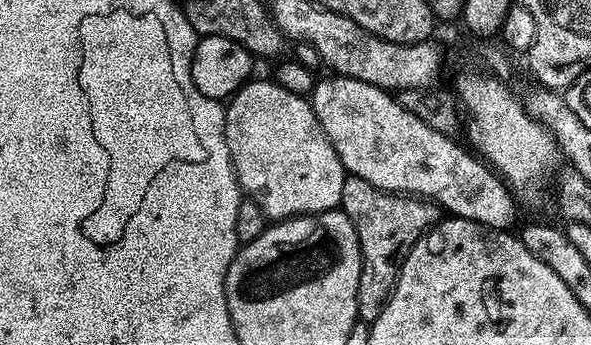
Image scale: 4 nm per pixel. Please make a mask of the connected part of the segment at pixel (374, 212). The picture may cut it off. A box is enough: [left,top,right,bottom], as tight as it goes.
[340,174,440,325]

